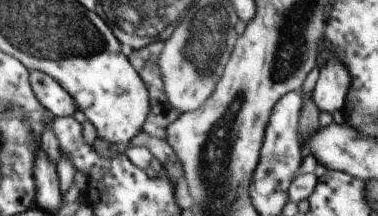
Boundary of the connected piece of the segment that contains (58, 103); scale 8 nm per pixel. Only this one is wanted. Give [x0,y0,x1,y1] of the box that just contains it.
[31,72,75,117]

